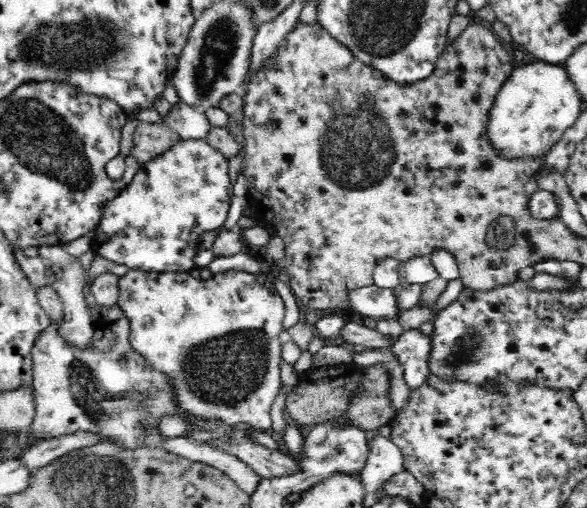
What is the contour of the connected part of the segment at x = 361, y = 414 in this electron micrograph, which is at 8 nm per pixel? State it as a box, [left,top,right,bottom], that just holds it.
[335,364,395,435]

